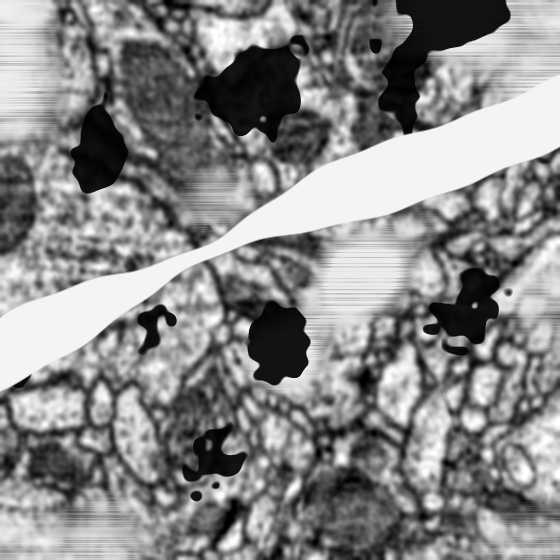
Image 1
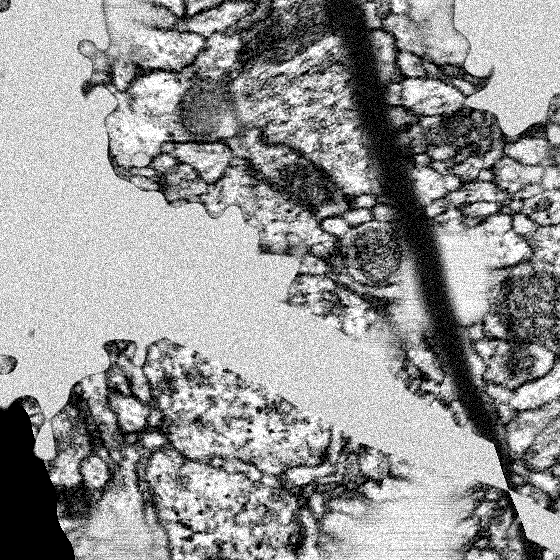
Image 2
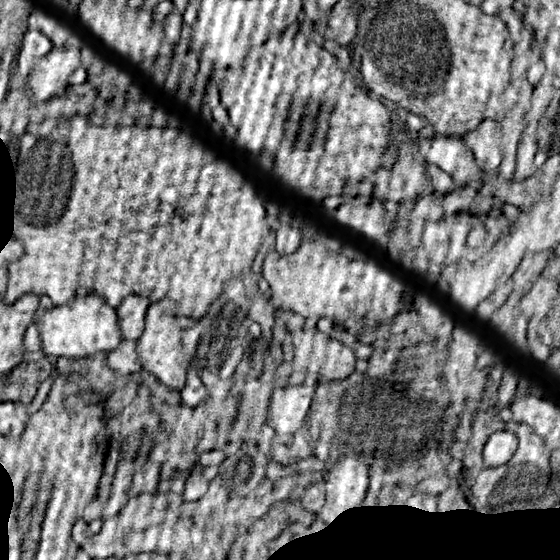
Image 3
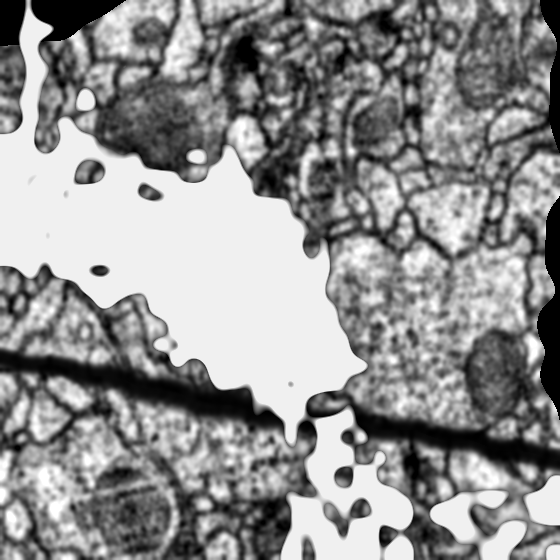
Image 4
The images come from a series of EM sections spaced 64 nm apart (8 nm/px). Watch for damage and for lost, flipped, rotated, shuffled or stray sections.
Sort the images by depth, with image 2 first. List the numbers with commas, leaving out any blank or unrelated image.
2, 4, 3, 1

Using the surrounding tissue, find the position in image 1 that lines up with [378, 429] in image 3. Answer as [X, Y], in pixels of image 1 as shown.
[337, 527]

